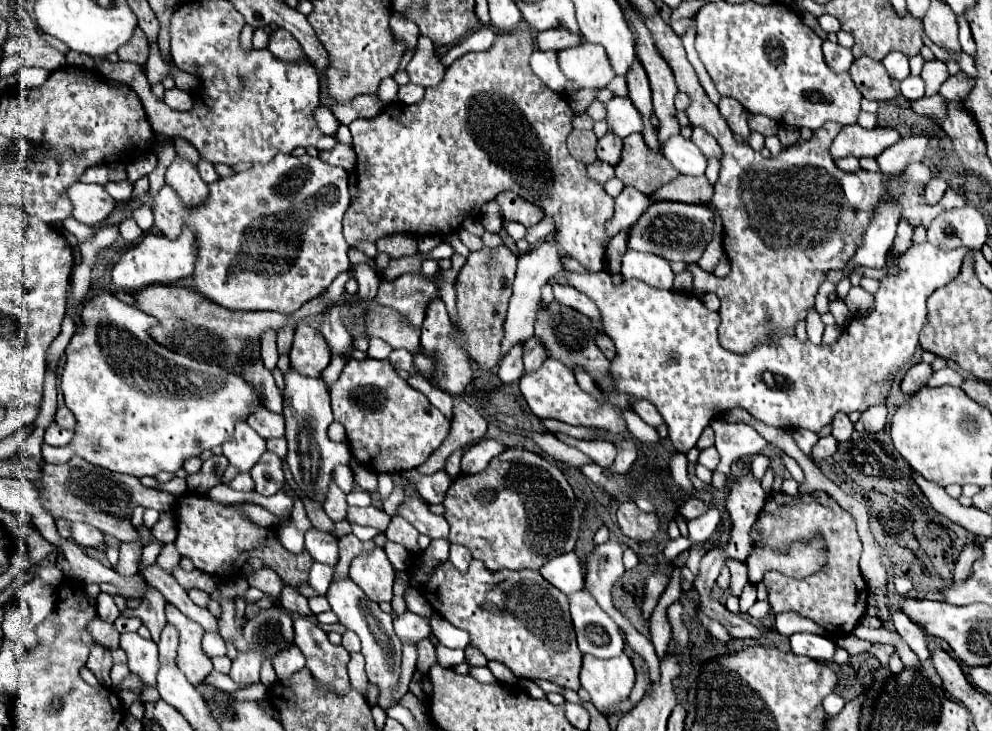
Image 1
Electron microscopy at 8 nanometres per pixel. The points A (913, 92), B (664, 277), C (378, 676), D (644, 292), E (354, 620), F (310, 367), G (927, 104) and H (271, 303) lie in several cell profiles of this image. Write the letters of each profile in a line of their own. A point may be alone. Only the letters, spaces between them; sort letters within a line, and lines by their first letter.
A
B
C E
D
F
G
H

